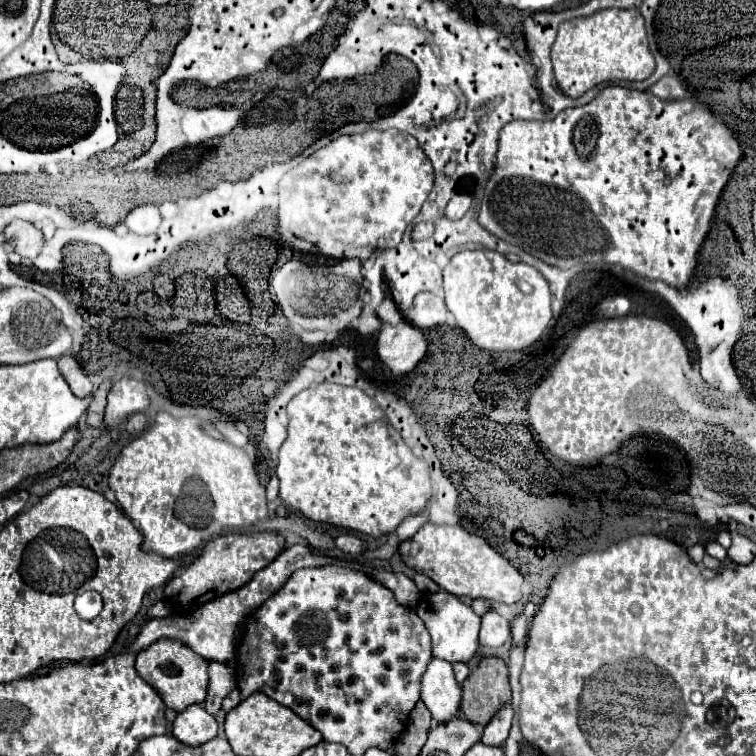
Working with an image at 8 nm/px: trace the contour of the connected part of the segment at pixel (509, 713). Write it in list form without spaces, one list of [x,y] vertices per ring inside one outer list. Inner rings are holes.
[[[507,704],[485,726],[481,742],[487,746],[505,746],[505,740],[509,736],[509,728],[511,728],[511,720],[513,720],[513,708],[511,708],[511,704]]]

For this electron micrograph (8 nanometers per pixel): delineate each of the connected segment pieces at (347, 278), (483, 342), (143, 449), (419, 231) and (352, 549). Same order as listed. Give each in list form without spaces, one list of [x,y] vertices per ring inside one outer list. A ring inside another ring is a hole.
[[[341,260],[333,266],[305,266],[303,262],[287,262],[277,268],[271,276],[271,286],[277,294],[277,300],[283,308],[285,318],[291,324],[301,326],[303,330],[343,330],[353,318],[361,314],[363,308],[363,276],[361,260]]]
[[[465,250],[451,258],[443,272],[443,288],[447,308],[453,312],[457,326],[471,338],[471,342],[485,352],[519,352],[535,344],[547,322],[551,320],[551,292],[547,280],[529,264],[509,262],[503,254],[493,250]]]
[[[157,414],[149,430],[129,442],[115,466],[109,472],[109,488],[115,492],[129,520],[137,520],[143,532],[143,552],[155,552],[163,558],[177,558],[189,550],[197,550],[211,538],[233,528],[249,528],[269,518],[265,488],[259,482],[257,470],[243,448],[231,446],[225,440],[215,440],[199,428],[197,416]]]
[[[419,222],[415,228],[413,228],[413,240],[427,240],[433,236],[433,224],[431,222]]]
[[[341,534],[335,538],[335,546],[345,554],[361,554],[365,550],[365,542],[353,534]]]

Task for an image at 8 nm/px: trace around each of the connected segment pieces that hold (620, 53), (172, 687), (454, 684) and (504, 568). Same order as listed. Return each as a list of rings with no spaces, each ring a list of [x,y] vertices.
[[[609,8],[587,18],[573,18],[563,22],[551,48],[551,60],[559,88],[571,98],[579,98],[603,82],[639,82],[647,80],[655,72],[655,58],[649,50],[645,20],[635,8]]]
[[[161,638],[151,646],[143,648],[141,652],[137,652],[135,668],[137,668],[137,674],[157,690],[165,706],[175,712],[181,712],[191,704],[205,702],[207,660],[199,654],[193,654],[193,650],[187,648],[180,640]]]
[[[433,658],[423,674],[421,698],[437,724],[449,722],[461,714],[461,684],[455,680],[449,662]]]
[[[427,522],[415,534],[415,542],[413,540],[401,542],[397,552],[409,568],[429,576],[443,590],[455,596],[487,598],[505,604],[513,604],[523,596],[521,592],[523,576],[499,552],[495,552],[481,536],[469,534],[461,526],[437,526]]]

